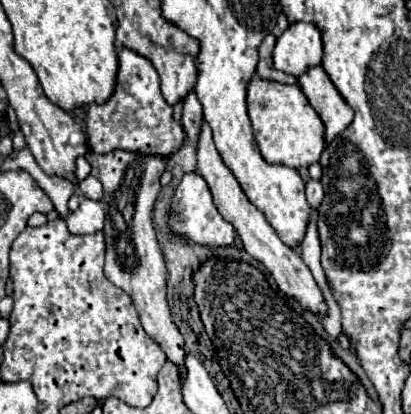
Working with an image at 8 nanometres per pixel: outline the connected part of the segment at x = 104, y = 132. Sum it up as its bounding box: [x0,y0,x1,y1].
[86,49,184,157]

